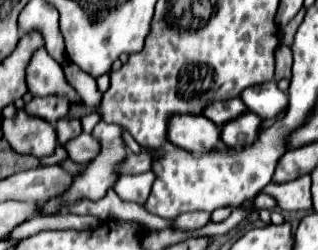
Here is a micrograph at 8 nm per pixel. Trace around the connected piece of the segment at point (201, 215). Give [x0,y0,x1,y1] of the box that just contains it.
[171,212,209,232]

